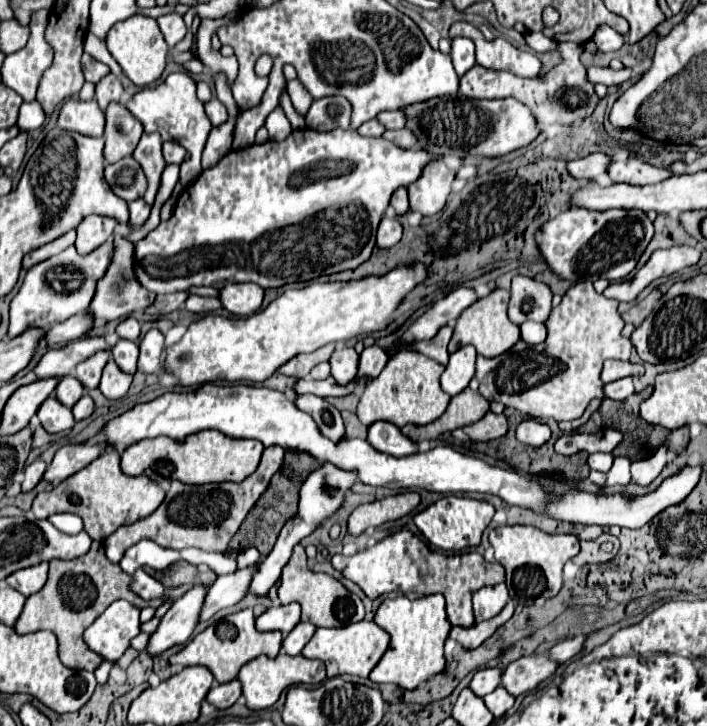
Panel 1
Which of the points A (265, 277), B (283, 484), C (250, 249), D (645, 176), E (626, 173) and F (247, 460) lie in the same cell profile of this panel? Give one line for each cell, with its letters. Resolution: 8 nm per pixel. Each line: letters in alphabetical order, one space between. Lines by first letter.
A C
B
D E
F

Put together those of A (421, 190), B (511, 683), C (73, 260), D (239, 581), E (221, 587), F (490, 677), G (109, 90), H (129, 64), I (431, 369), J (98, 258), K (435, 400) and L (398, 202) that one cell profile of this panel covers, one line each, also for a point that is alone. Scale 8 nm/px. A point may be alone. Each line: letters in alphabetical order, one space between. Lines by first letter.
A
B
C J
D E
F
G
H
I K
L

